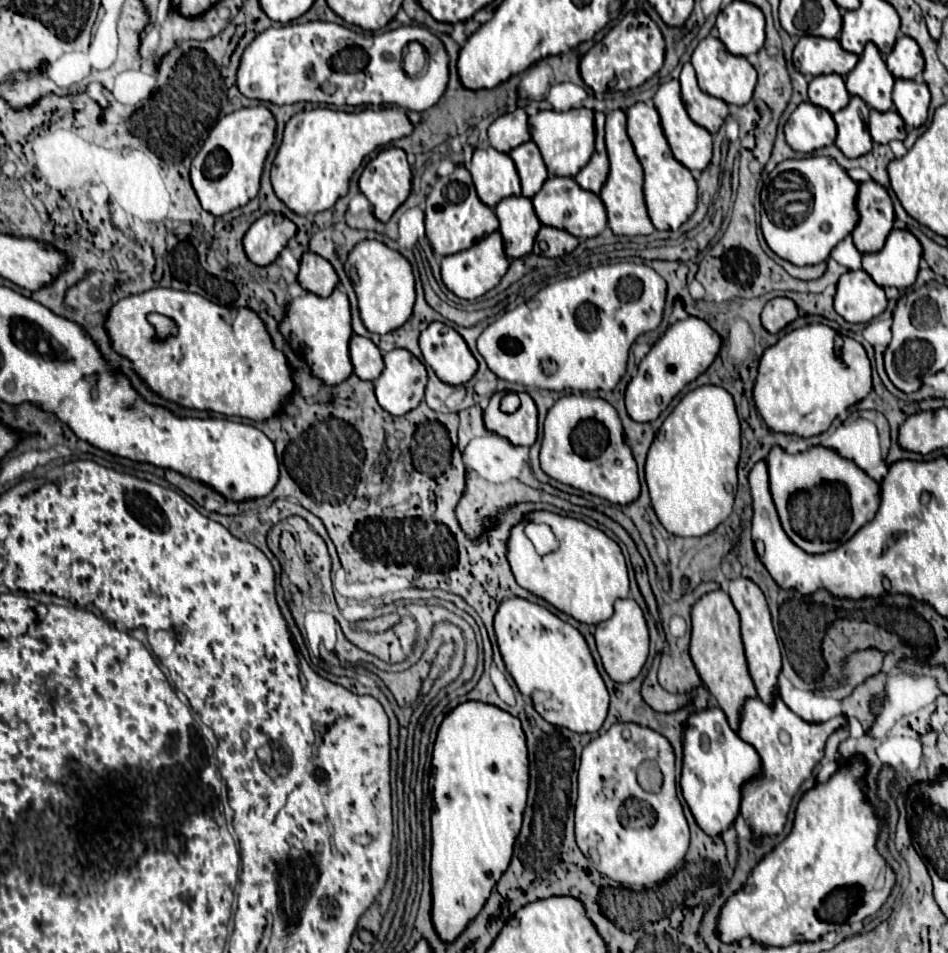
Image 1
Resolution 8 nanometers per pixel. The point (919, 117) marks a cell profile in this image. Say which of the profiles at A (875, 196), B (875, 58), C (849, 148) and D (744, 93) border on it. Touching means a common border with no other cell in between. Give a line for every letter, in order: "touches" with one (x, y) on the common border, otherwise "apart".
A: apart
B: touches (891, 93)
C: apart
D: apart

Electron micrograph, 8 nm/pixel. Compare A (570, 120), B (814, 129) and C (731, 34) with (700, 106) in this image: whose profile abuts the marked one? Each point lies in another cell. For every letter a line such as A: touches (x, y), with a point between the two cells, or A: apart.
A: apart
B: apart
C: apart

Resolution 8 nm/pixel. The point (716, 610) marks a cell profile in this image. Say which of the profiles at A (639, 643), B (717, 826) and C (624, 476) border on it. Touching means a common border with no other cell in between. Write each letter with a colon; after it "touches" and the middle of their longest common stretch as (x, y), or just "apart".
A: apart
B: touches (727, 720)
C: apart

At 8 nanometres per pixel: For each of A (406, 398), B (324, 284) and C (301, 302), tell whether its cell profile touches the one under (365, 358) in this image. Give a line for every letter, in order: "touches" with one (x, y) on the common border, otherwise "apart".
A: touches (383, 366)
B: apart
C: touches (349, 355)

